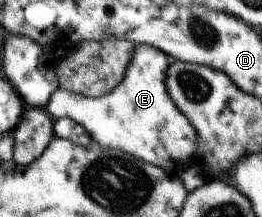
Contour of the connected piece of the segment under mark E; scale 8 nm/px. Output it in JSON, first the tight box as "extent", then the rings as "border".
{"extent":[44,44,196,170],"border":[[[134,44],[124,78],[114,90],[102,96],[88,97],[56,89],[44,109],[53,120],[66,117],[80,124],[87,136],[101,147],[122,150],[164,170],[178,170],[193,162],[196,130],[166,92],[164,76],[168,66],[167,54],[161,50]]]}

